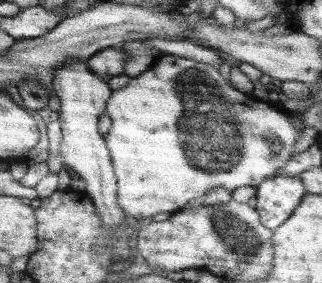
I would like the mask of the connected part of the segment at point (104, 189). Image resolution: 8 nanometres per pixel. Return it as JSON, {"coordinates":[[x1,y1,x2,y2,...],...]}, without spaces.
{"coordinates":[[73,59,65,63,55,73,55,93,61,99,61,131,63,131,63,145,61,145,61,157,65,169,71,169,79,175,79,179,87,185,89,197,93,197,93,203,97,203,97,209,101,211,101,217,105,219,105,227,117,229,125,221,125,213,119,203,119,185,117,185,117,171,113,167,113,155,109,153,107,137,99,131,101,117,107,113,107,103,113,97,115,89,109,85,107,79,99,77,89,61]]}

